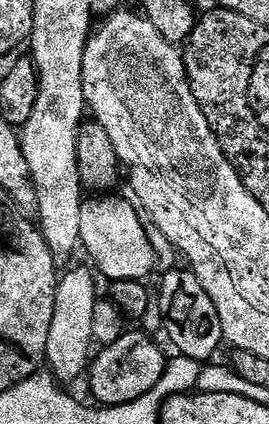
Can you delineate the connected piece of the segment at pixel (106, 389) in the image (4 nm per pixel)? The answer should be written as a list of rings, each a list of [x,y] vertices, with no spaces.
[[[125,331],[113,344],[101,347],[99,351],[95,353],[86,372],[88,388],[97,400],[93,400],[97,405],[111,406],[134,402],[163,381],[166,355],[164,356],[163,350],[144,332]]]

